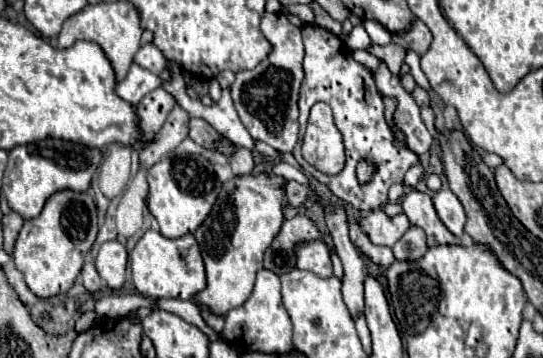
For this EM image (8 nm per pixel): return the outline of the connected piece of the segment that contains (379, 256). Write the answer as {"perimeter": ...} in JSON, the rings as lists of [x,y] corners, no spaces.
{"perimeter":[[[355,221],[349,223],[349,229],[351,229],[351,241],[353,245],[361,251],[361,255],[365,255],[369,261],[377,263],[379,267],[389,267],[395,257],[393,257],[393,251],[389,247],[375,247],[367,237],[365,233],[359,229],[359,225]]]}

